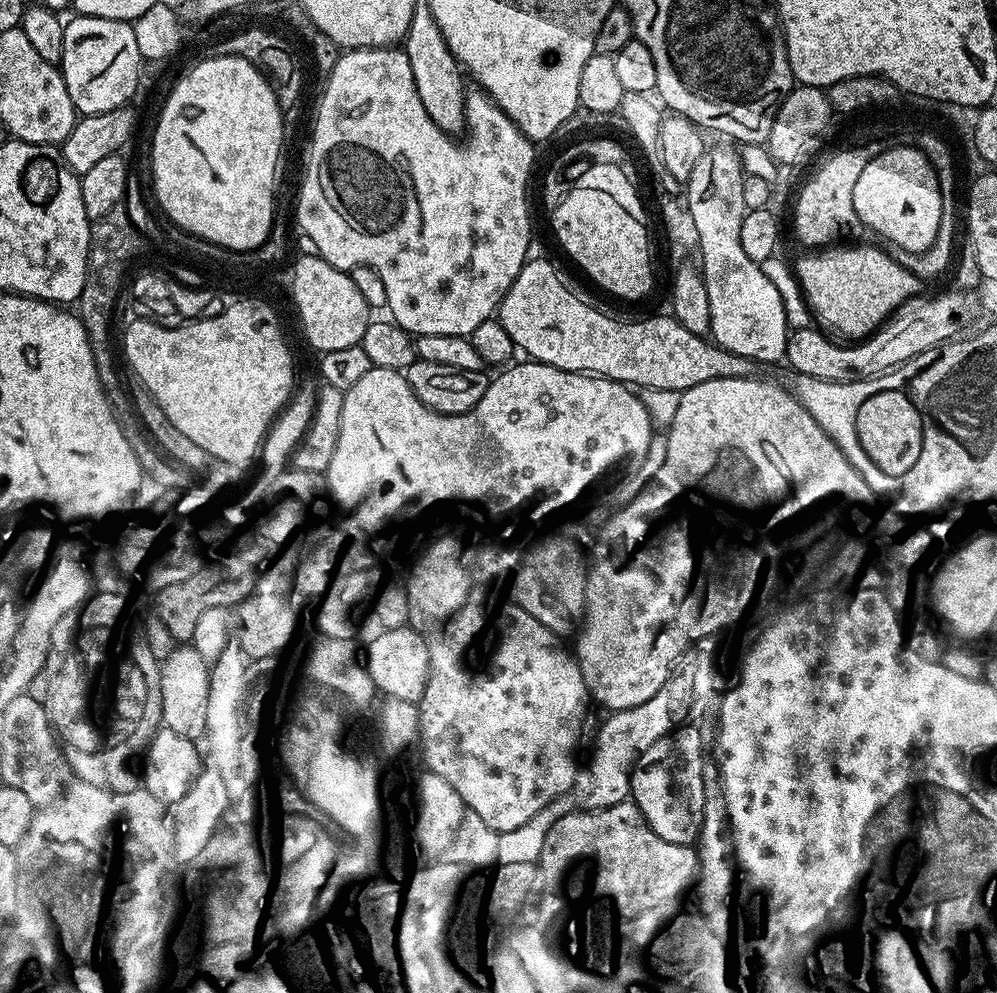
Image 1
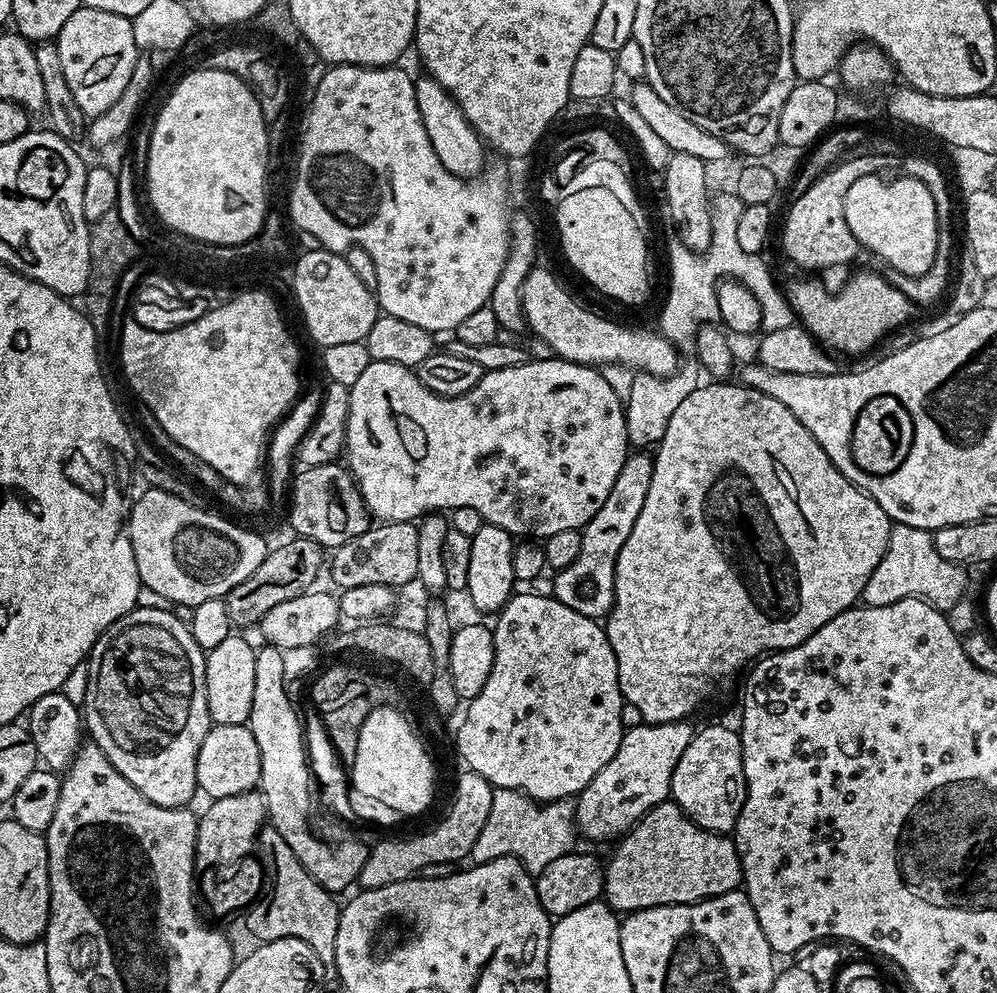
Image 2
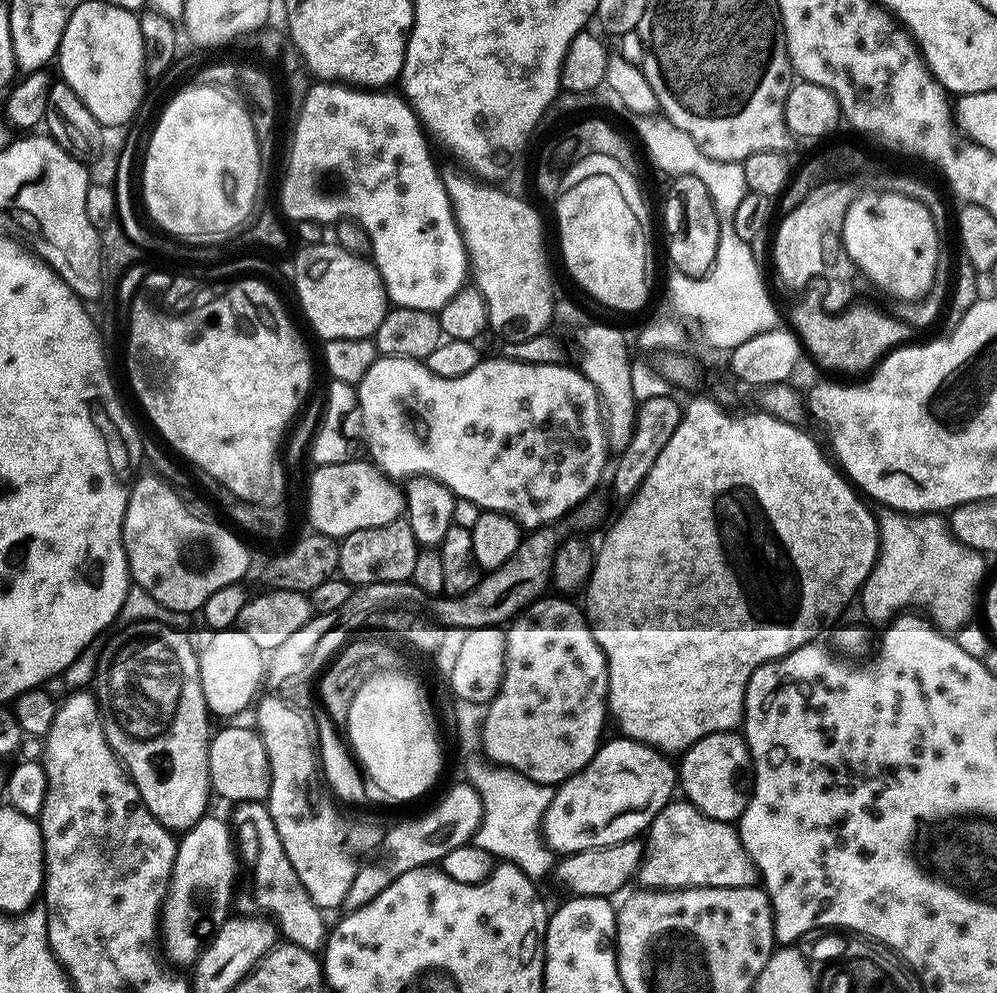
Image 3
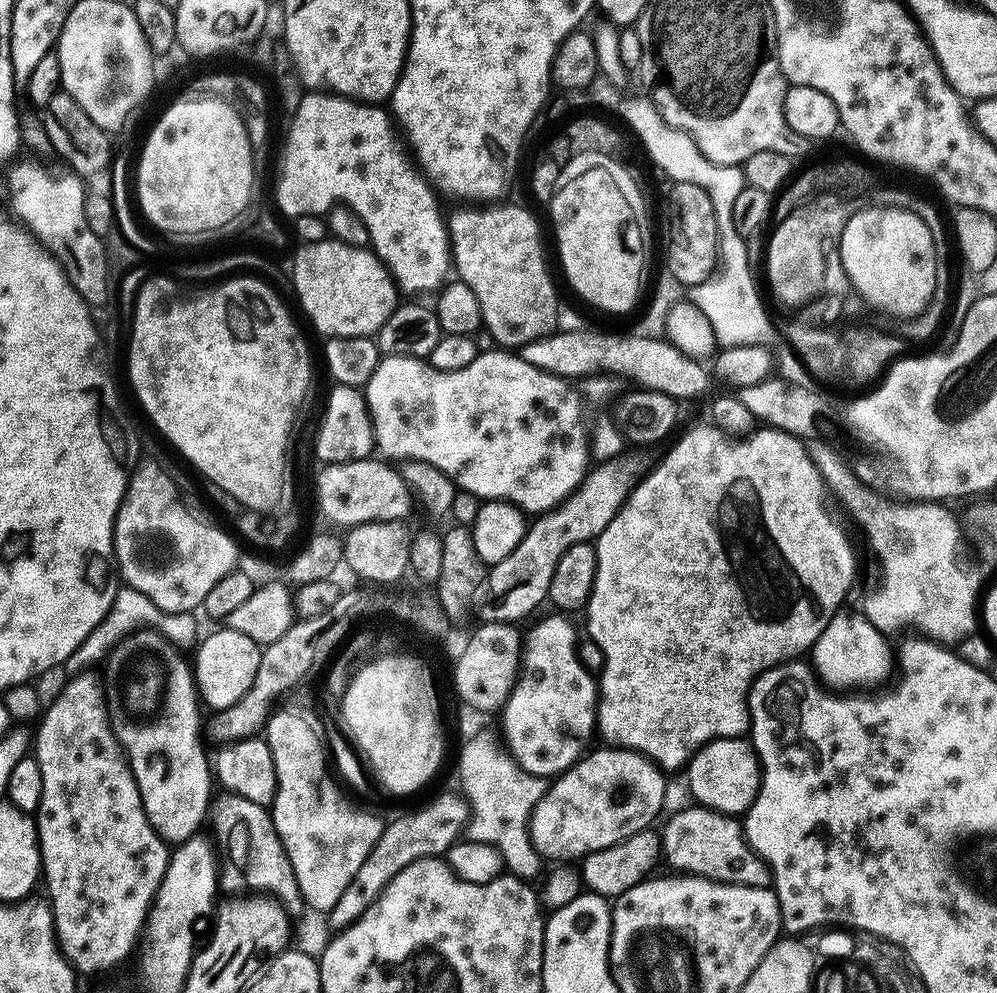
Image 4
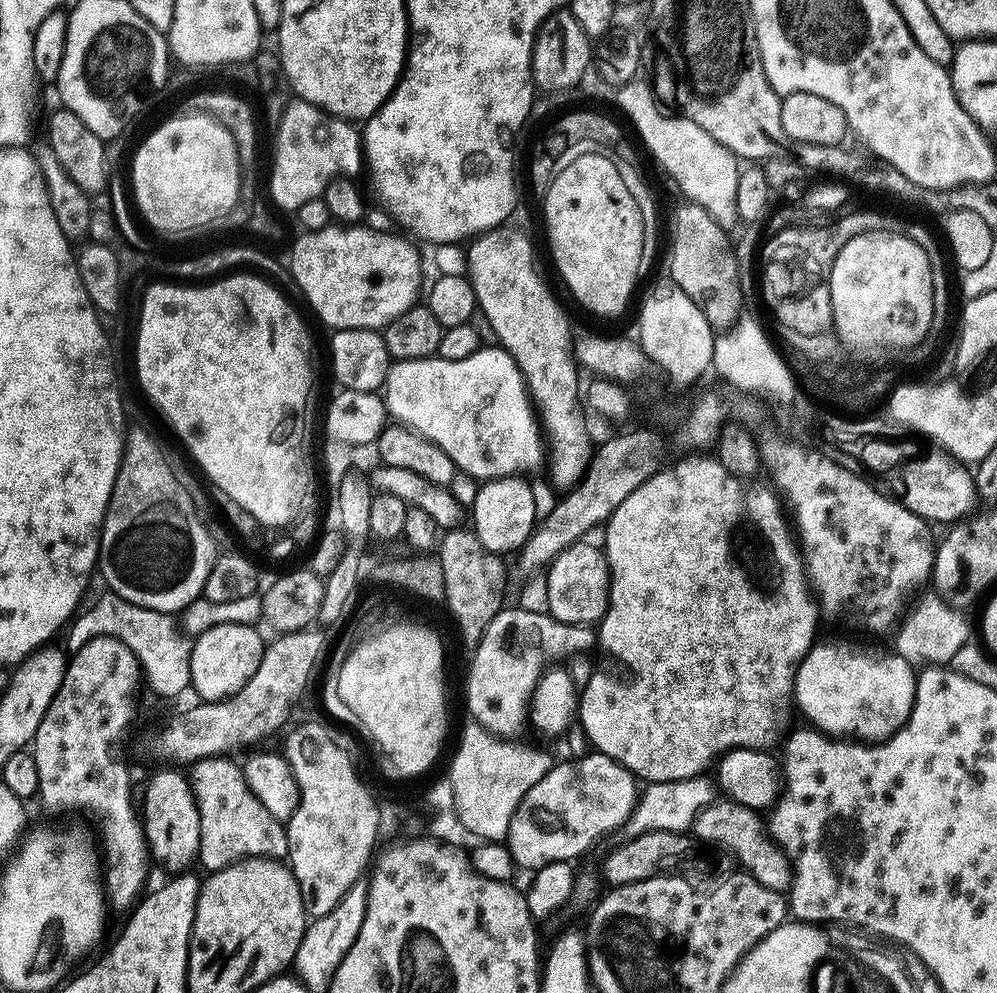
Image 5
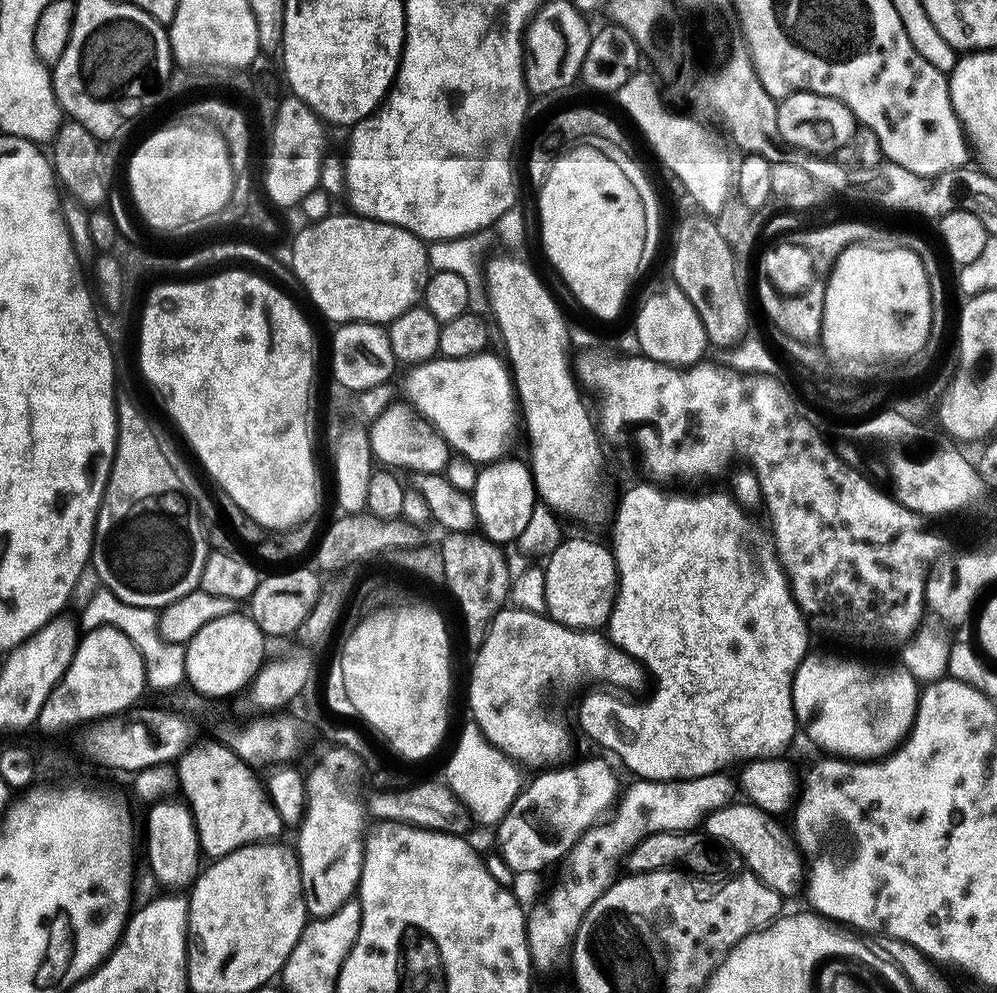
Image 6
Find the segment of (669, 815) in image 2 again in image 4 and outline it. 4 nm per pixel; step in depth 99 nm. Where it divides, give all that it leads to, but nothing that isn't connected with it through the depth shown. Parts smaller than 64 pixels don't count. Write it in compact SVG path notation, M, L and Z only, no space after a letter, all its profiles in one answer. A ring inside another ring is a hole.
M693 806L676 812L668 820L668 825L662 828L662 852L680 874L704 876L708 880L718 880L722 884L745 884L746 886L769 887L773 883L771 867L760 857L744 835L743 823L735 815L718 812L715 808Z

